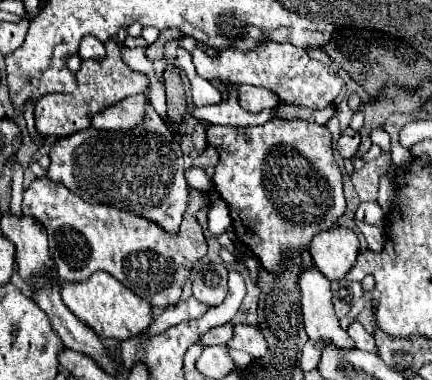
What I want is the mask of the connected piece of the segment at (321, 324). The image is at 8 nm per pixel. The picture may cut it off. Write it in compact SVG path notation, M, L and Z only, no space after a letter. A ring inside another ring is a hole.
M310 266L298 274L296 284L300 290L302 318L308 338L310 340L326 338L330 344L338 348L352 348L354 340L350 340L348 332L340 328L332 308L330 280L326 280L322 272Z

